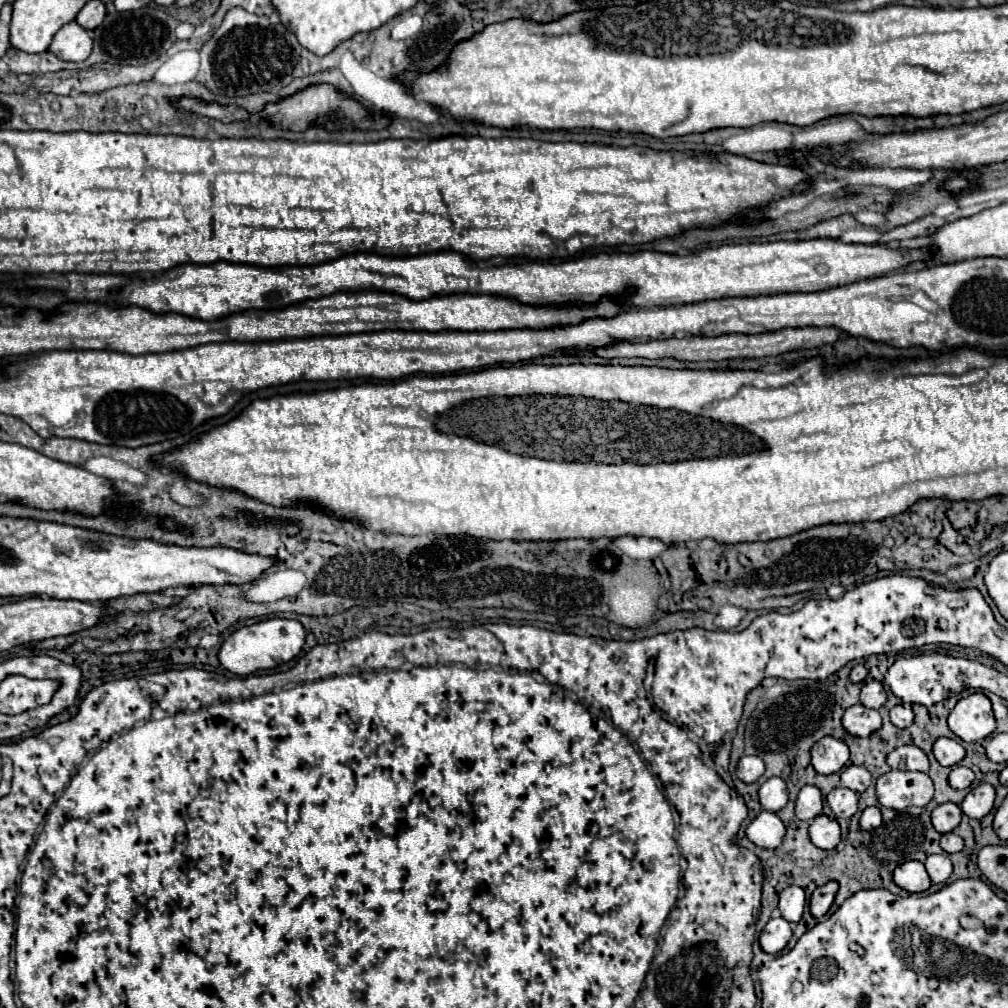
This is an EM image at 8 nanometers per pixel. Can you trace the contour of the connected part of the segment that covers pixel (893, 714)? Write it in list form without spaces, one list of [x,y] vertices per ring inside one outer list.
[[[900,704],[900,706],[894,706],[894,708],[890,710],[890,720],[892,720],[892,724],[898,726],[898,728],[908,728],[908,726],[914,722],[914,712],[912,712],[910,706]]]

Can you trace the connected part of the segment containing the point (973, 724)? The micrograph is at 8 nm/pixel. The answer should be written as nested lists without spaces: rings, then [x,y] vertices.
[[[982,692],[960,698],[948,716],[948,726],[964,742],[978,742],[990,736],[996,730],[990,700]]]

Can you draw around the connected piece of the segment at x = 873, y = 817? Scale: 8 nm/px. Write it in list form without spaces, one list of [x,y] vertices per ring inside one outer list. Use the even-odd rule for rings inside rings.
[[[870,806],[870,808],[866,808],[866,810],[862,812],[862,816],[860,816],[860,826],[862,826],[864,830],[876,830],[880,824],[882,824],[882,814],[880,814],[880,810],[878,810],[876,806]]]

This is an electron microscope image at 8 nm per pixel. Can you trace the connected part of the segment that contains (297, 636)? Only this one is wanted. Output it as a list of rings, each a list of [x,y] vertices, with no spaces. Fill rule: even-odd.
[[[270,618],[270,620],[262,620],[258,624],[252,624],[252,626],[244,626],[244,628],[236,630],[234,634],[230,634],[222,642],[218,658],[220,658],[220,664],[224,668],[228,668],[232,674],[248,676],[258,670],[276,668],[282,662],[290,662],[292,658],[296,658],[300,654],[304,640],[306,640],[306,630],[298,620]]]

